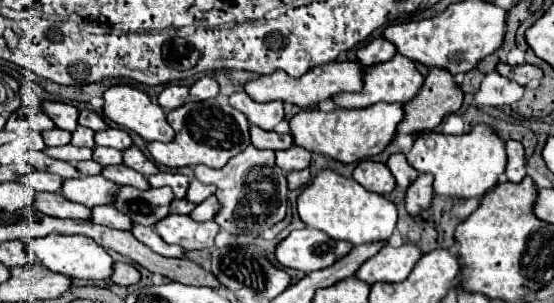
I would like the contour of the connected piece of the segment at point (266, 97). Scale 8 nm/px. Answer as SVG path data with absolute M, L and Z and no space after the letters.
M334 61L328 65L320 65L310 69L306 75L302 77L290 77L286 71L274 71L272 75L264 75L258 77L254 81L248 81L244 91L258 103L268 103L268 101L284 101L284 103L292 103L298 105L302 109L308 107L316 107L320 101L326 99L334 99L336 95L348 91L348 93L358 93L362 91L362 75L366 73L366 67L360 61Z

